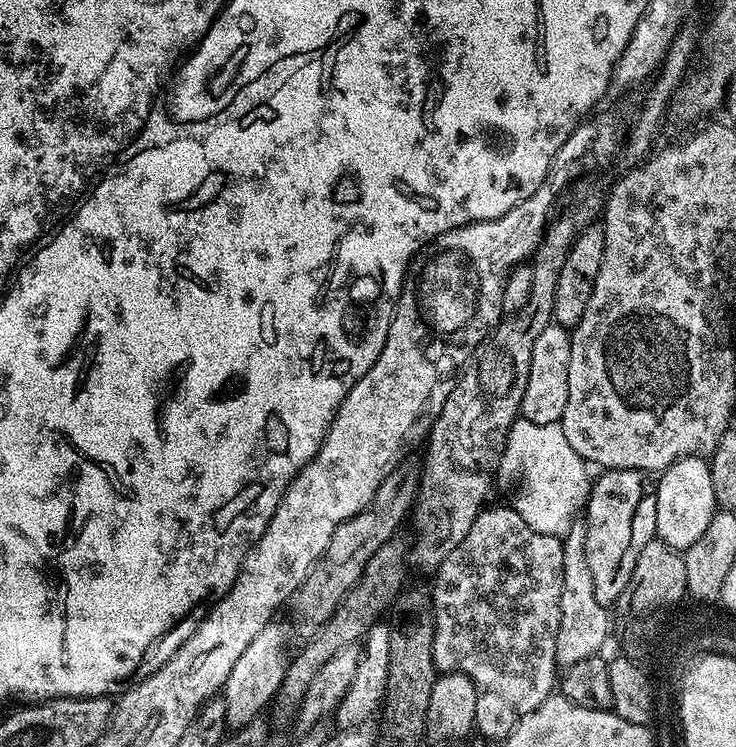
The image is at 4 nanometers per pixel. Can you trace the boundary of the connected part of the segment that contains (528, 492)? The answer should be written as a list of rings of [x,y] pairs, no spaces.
[[[518,418],[506,433],[502,456],[502,468],[504,464],[506,471],[520,471],[524,475],[514,507],[518,514],[522,514],[526,526],[530,526],[530,530],[538,530],[538,534],[561,538],[567,536],[570,526],[581,515],[582,505],[588,499],[590,468],[576,453],[574,446],[566,442],[562,426],[559,423],[538,426],[538,422],[526,422]]]

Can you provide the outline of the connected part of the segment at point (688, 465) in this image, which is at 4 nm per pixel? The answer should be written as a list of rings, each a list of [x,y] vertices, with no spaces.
[[[687,456],[659,473],[656,485],[656,536],[666,546],[683,550],[694,546],[710,518],[718,510],[714,498],[714,486],[710,486],[708,460],[703,456]]]

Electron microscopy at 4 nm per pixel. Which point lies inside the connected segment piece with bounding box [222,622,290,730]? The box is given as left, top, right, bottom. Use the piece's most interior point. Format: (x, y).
(256, 677)

